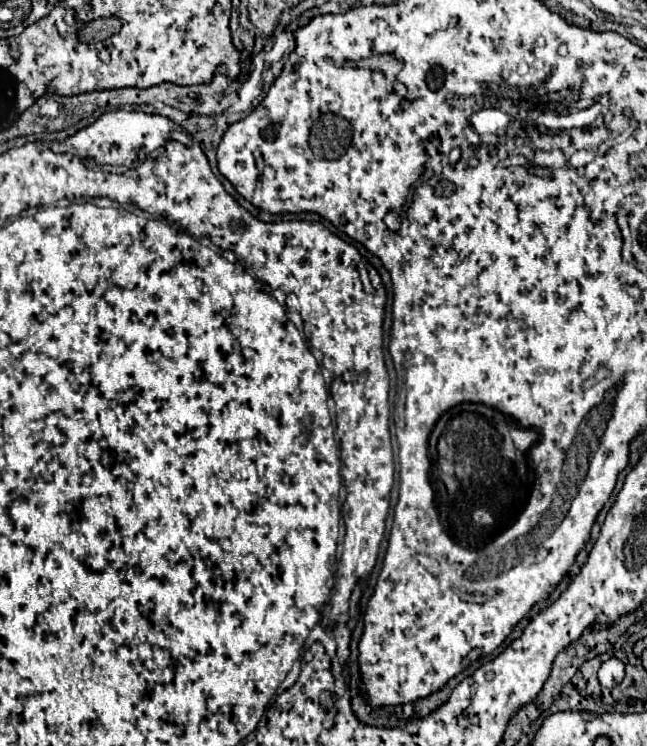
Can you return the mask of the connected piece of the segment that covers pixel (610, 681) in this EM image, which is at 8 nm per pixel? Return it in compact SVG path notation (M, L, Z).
M611 657L609 661L605 661L599 669L599 683L603 687L615 687L623 681L623 673L625 673L625 665L623 661Z

